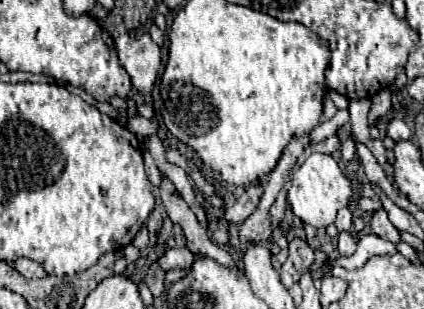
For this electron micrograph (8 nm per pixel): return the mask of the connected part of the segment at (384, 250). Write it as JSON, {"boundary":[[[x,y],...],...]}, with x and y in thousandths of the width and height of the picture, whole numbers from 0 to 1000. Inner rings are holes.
{"boundary":[[[861,757],[847,770],[842,783],[842,809],[833,828],[814,835],[814,828],[800,828],[800,835],[771,835],[762,854],[767,861],[804,861],[814,874],[837,874],[837,867],[851,867],[875,828],[903,828],[903,822],[932,822],[936,816],[936,796],[927,783],[913,783],[903,770],[894,770],[889,757]]]}

